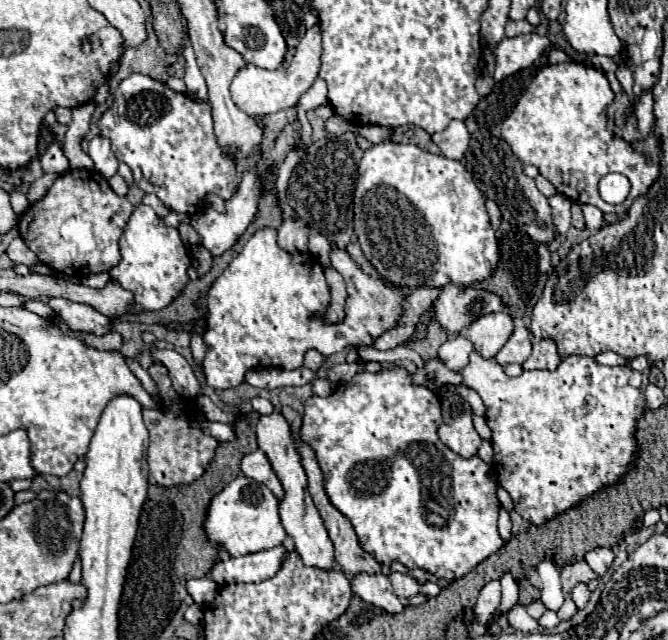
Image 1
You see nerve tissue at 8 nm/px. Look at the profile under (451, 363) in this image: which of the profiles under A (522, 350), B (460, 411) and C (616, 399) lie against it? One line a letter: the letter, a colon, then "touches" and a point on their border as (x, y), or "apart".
A: apart
B: apart
C: touches (468, 360)

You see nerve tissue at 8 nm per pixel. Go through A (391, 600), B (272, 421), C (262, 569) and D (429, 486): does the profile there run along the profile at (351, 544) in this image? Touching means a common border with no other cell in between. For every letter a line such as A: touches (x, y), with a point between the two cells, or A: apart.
A: touches (365, 573)
B: touches (314, 503)
C: apart
D: touches (335, 507)

